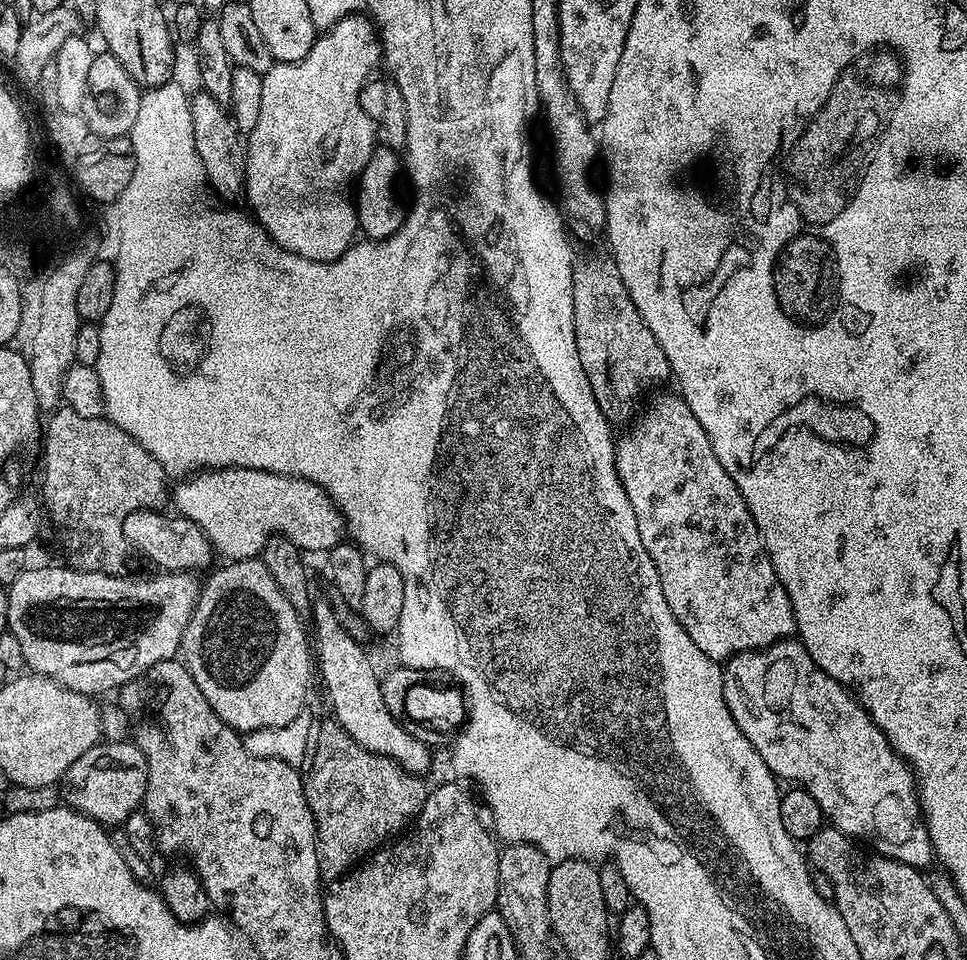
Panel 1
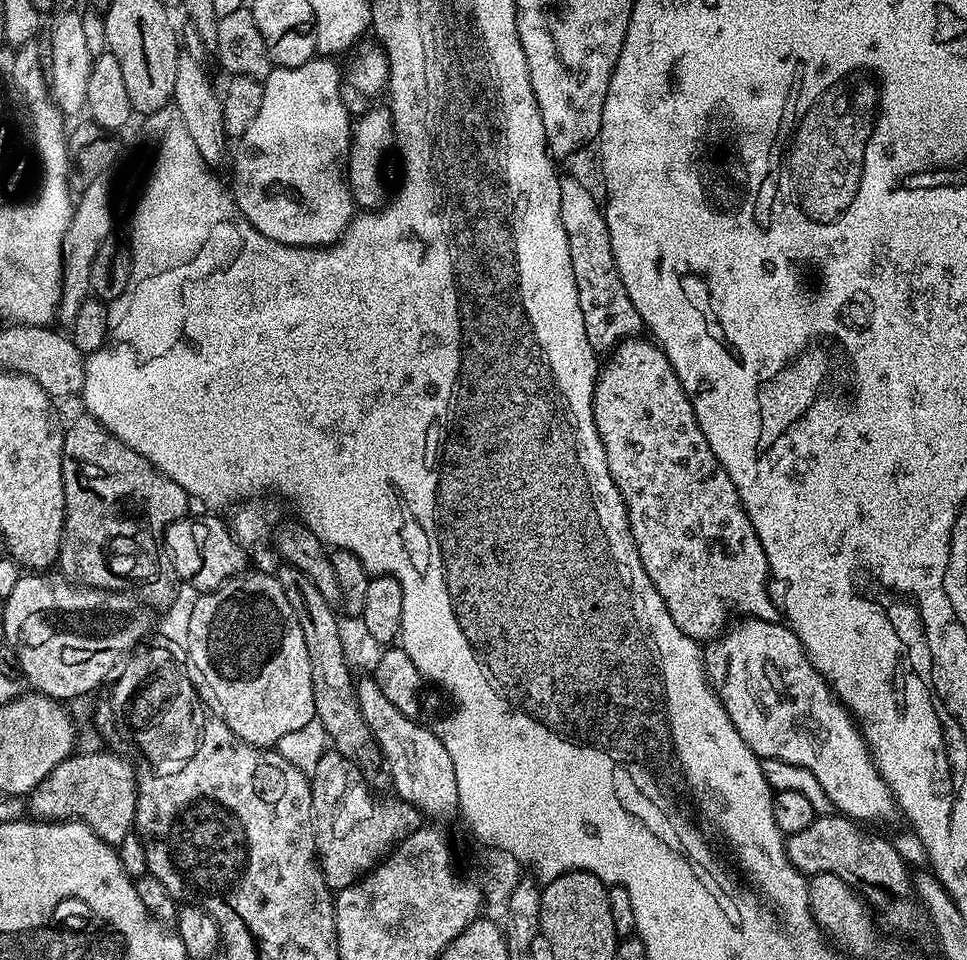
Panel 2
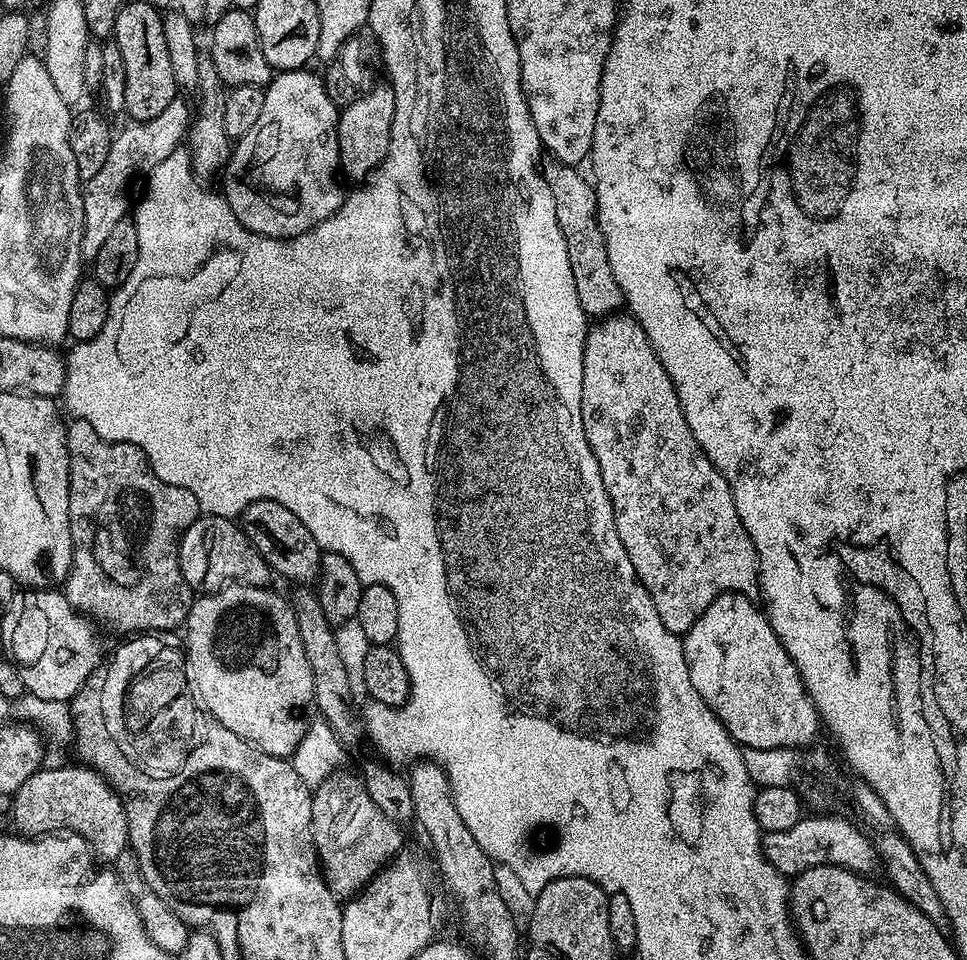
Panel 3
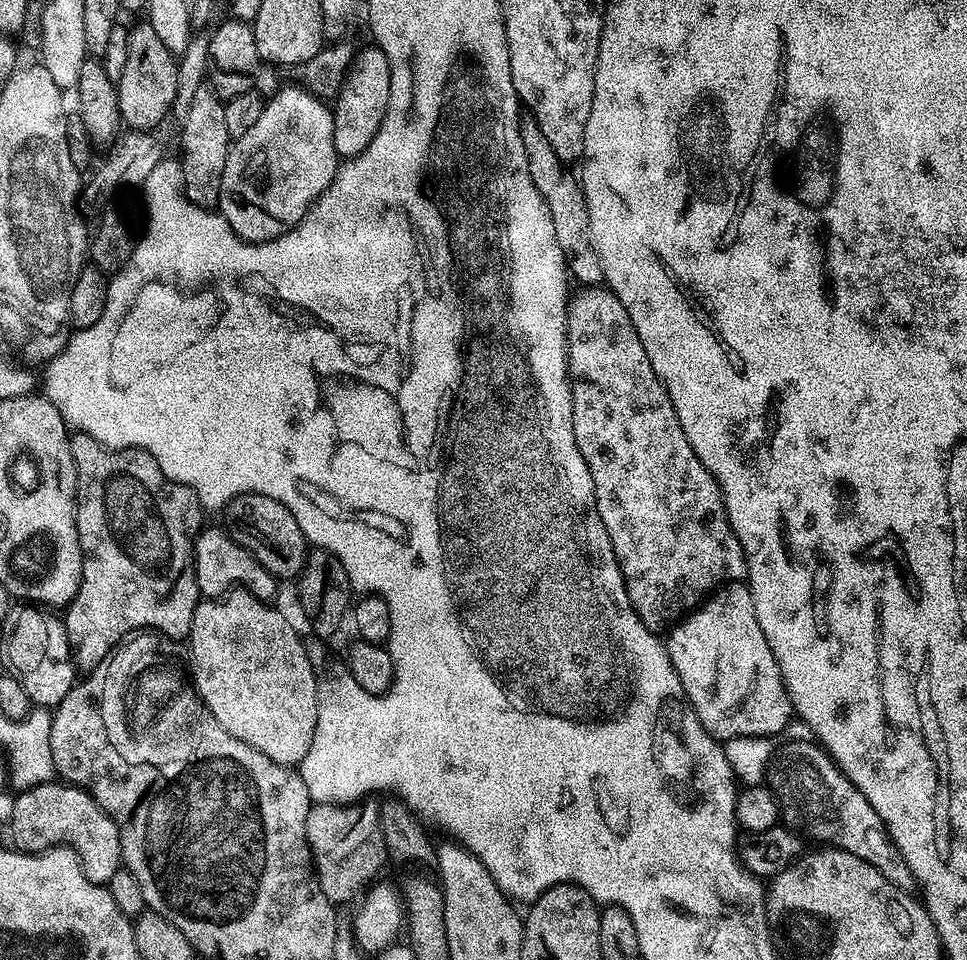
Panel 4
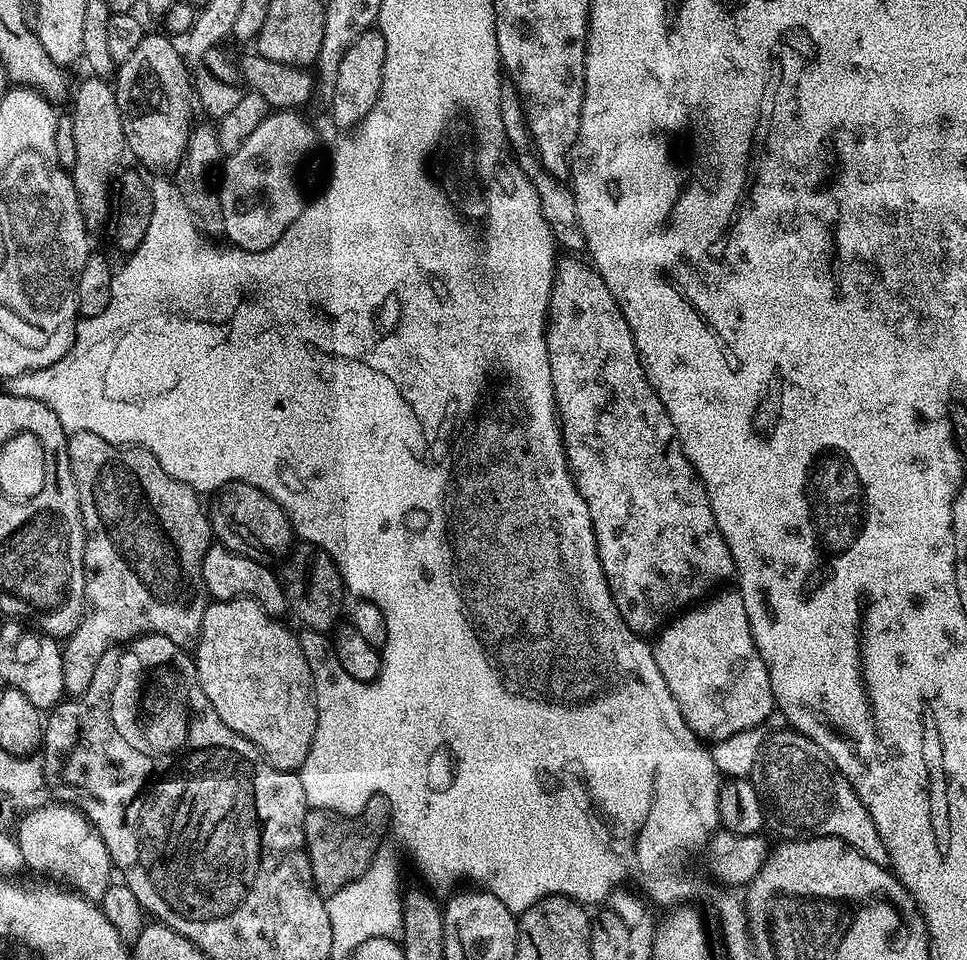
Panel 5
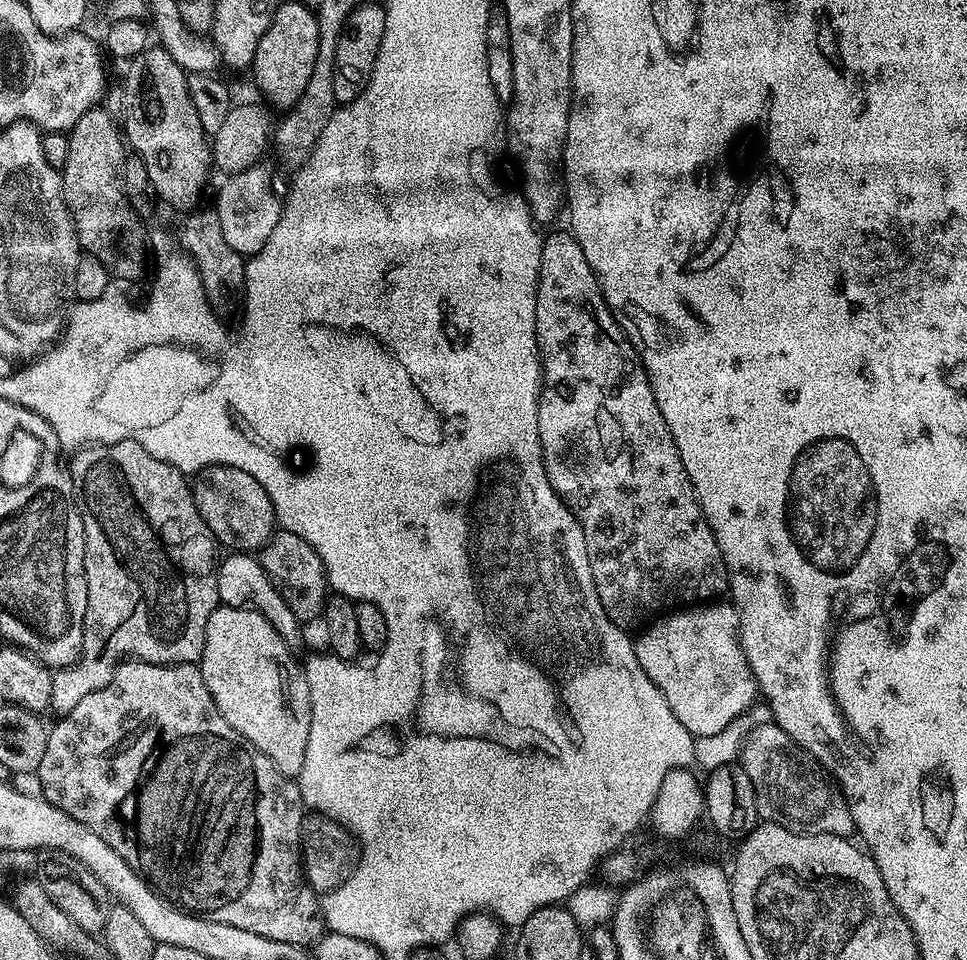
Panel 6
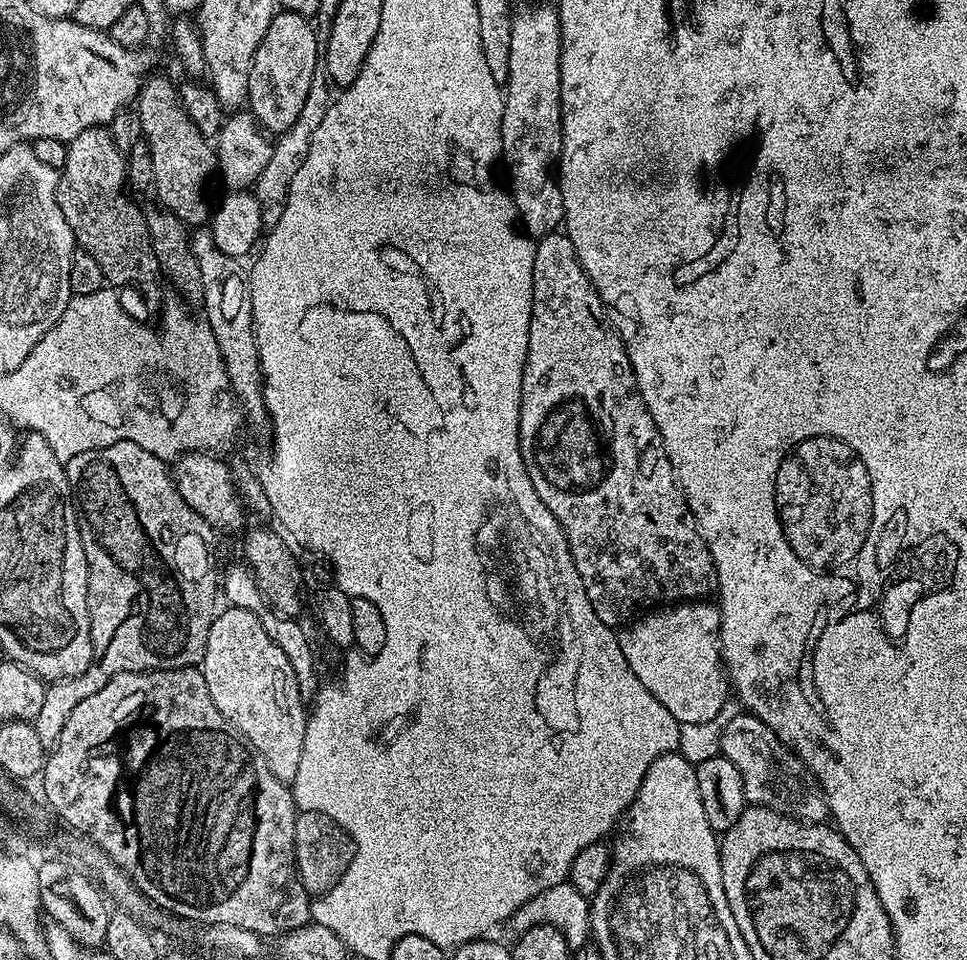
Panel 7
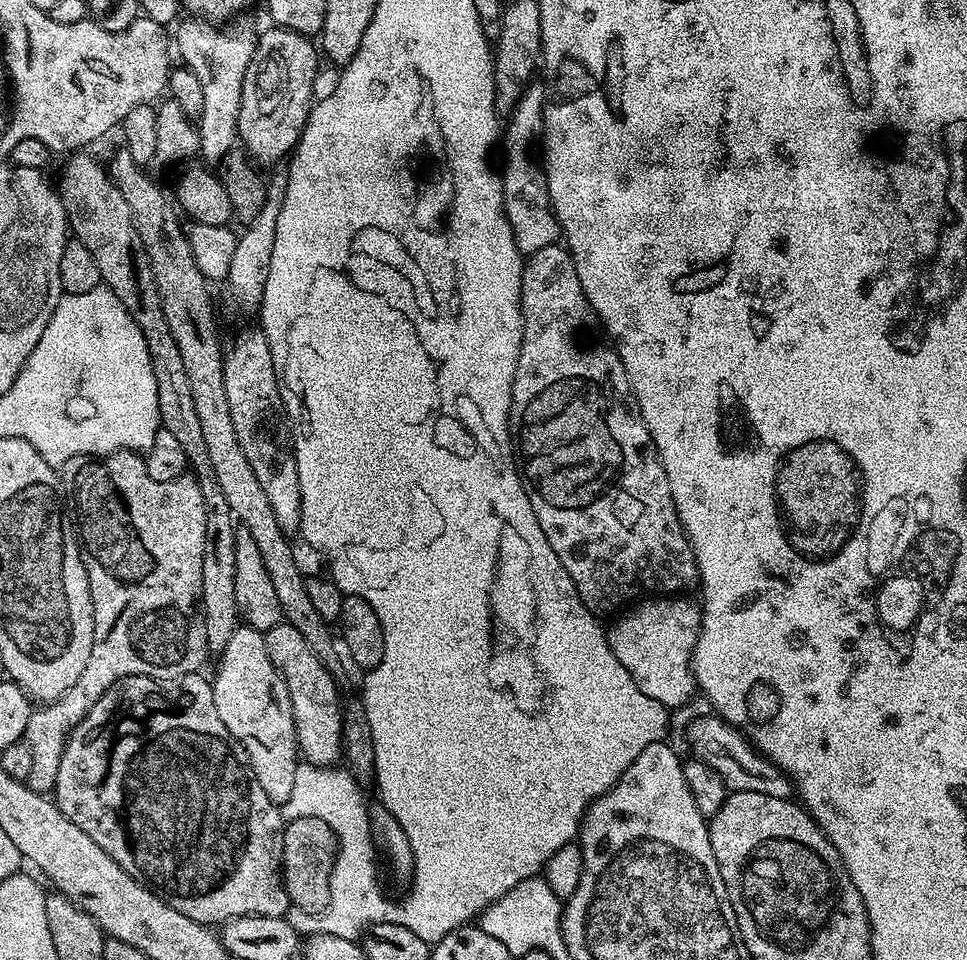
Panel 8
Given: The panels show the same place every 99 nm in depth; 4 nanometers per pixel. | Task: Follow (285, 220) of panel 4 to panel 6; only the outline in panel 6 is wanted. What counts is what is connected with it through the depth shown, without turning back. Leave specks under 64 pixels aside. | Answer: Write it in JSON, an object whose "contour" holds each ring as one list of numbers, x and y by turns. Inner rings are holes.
{"contour":[[257,162,251,168,231,173,214,201,216,213,222,222,222,234,226,234,226,242,230,242,230,246,234,246,234,250,238,250,245,258,255,256,262,250,262,246,266,246,284,209,281,193,276,193,272,176,262,165]]}

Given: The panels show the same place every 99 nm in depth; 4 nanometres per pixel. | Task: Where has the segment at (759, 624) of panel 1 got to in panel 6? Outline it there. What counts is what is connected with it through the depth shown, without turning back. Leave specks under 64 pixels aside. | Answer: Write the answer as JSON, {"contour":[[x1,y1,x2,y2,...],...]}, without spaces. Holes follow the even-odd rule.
{"contour":[[568,230,547,233,544,236,540,277,536,291,536,341,540,347,540,366,542,369,542,387,540,389,540,405,538,406,538,434,542,442,544,465,550,478,550,484,563,498,564,505,578,518,578,522,582,526,582,534,586,534,586,554,590,558,590,570,594,574,594,586,598,590,598,598,602,602,602,610,606,610,610,622,614,622,614,626,619,628,632,630,635,624,641,623,640,625,643,625,649,618,663,613,665,610,679,610,685,606,696,606,701,602,712,602,723,597,720,595,723,592,725,595,729,591,729,586,728,571,726,570,726,562,722,558,722,550,718,550,718,542,706,522,703,510,700,509,700,503,694,494,694,486,686,474,686,466,682,466,678,446,674,446,670,426,666,426,666,418,662,418,662,410,658,410,658,402,654,402,654,390,650,390,650,382,644,369,644,363,636,353,636,347,624,335,620,323,613,318,608,304,604,301,598,278,594,274,590,262,586,262,586,254,582,254,582,246,578,246,578,242]]}

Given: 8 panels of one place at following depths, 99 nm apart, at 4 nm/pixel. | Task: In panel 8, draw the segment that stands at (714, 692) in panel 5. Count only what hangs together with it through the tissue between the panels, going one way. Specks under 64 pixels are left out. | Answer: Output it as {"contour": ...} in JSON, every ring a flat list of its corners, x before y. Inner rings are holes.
{"contour":[[688,598,645,599,629,607,619,617,621,620,606,632,614,658,630,670,642,694,650,694,654,702,669,710,691,701,698,692,696,675,692,673,692,651,700,633,701,605,684,599]]}

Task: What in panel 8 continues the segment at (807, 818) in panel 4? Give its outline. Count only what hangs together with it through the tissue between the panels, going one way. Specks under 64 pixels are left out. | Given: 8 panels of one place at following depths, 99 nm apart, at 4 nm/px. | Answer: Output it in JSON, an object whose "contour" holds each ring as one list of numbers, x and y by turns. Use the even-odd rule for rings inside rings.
{"contour":[[700,714,691,721,688,728,688,743,693,757,718,770,725,786,731,791,770,794,770,798,783,800,793,795,794,784,788,779,787,774,773,760,761,755,743,732,715,714]]}

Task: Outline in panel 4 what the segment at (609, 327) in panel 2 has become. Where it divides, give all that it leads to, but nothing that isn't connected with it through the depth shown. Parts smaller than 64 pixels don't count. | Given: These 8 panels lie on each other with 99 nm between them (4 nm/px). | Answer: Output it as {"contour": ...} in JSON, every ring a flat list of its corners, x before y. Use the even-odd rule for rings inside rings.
{"contour":[[527,110,520,114,520,133,522,146,526,146,526,162,530,166,530,178,534,178,534,186,538,186,538,194,546,202,550,210,550,218,554,221,554,235,558,237,558,246,562,246,564,264,567,266,573,281,581,280,584,286,596,286,604,279,602,262,598,262,598,250,594,250,594,242,590,238,590,214,586,210,584,191,580,189,580,181,575,175,567,172,565,161,554,154,554,146,538,130,538,122,534,114]]}

